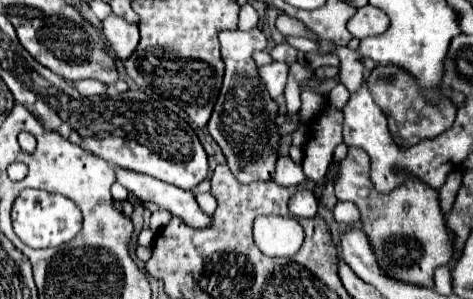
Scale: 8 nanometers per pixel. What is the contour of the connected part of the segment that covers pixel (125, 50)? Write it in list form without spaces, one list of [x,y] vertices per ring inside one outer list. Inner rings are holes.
[[[108,16],[104,22],[104,36],[106,42],[110,46],[110,50],[114,52],[114,56],[122,62],[126,62],[126,58],[130,58],[130,54],[134,54],[138,42],[140,42],[140,34],[138,34],[138,26],[128,24],[126,20],[118,18],[118,16]]]

